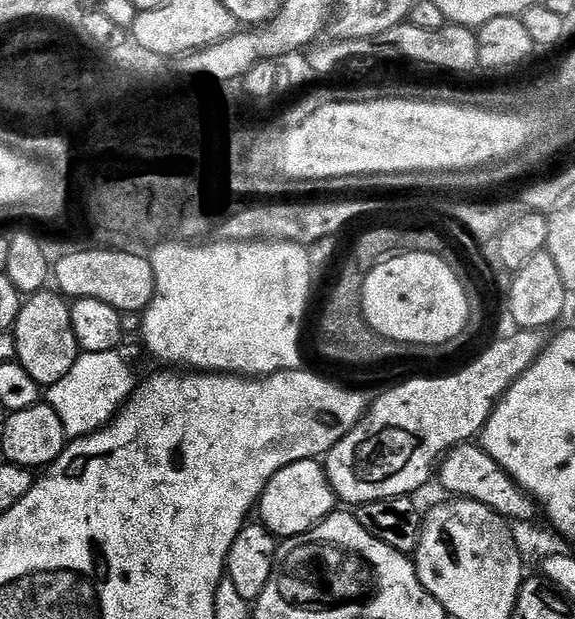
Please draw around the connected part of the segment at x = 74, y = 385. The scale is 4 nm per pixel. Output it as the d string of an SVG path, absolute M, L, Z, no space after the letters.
M122 351L83 352L72 371L57 384L56 392L62 400L60 412L71 434L96 433L107 428L135 396L134 369Z

